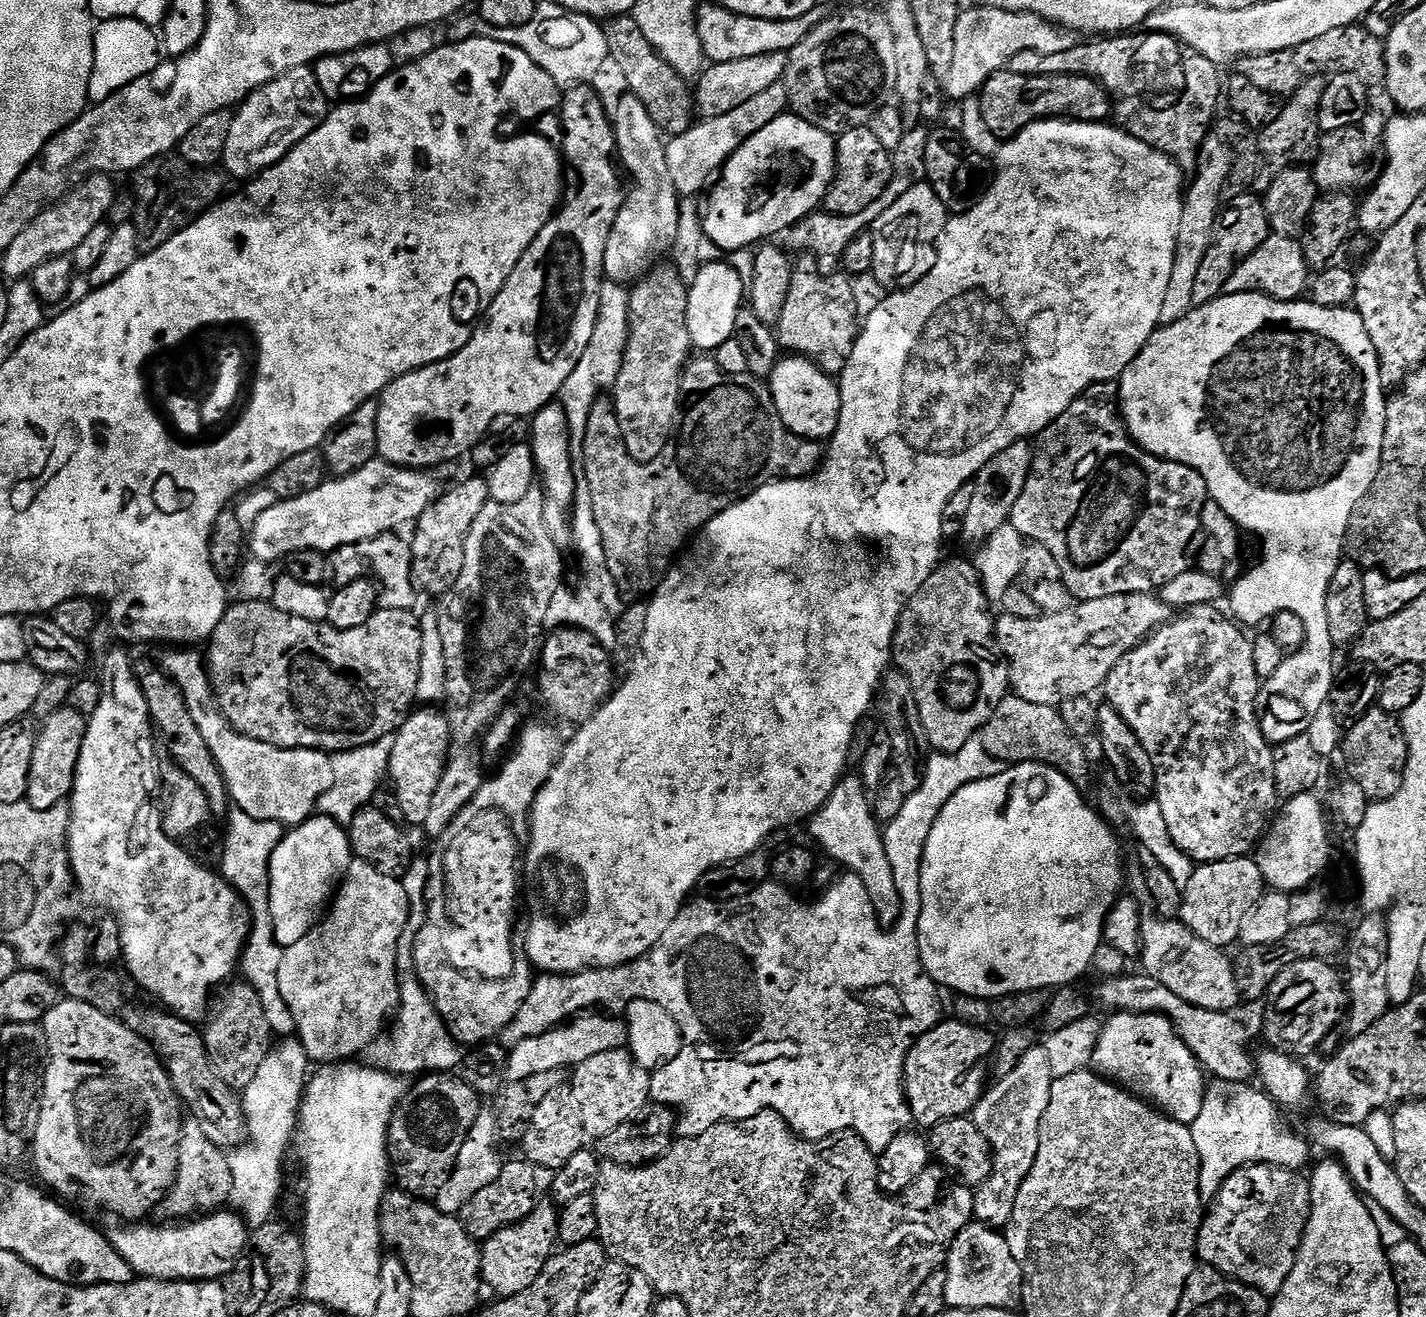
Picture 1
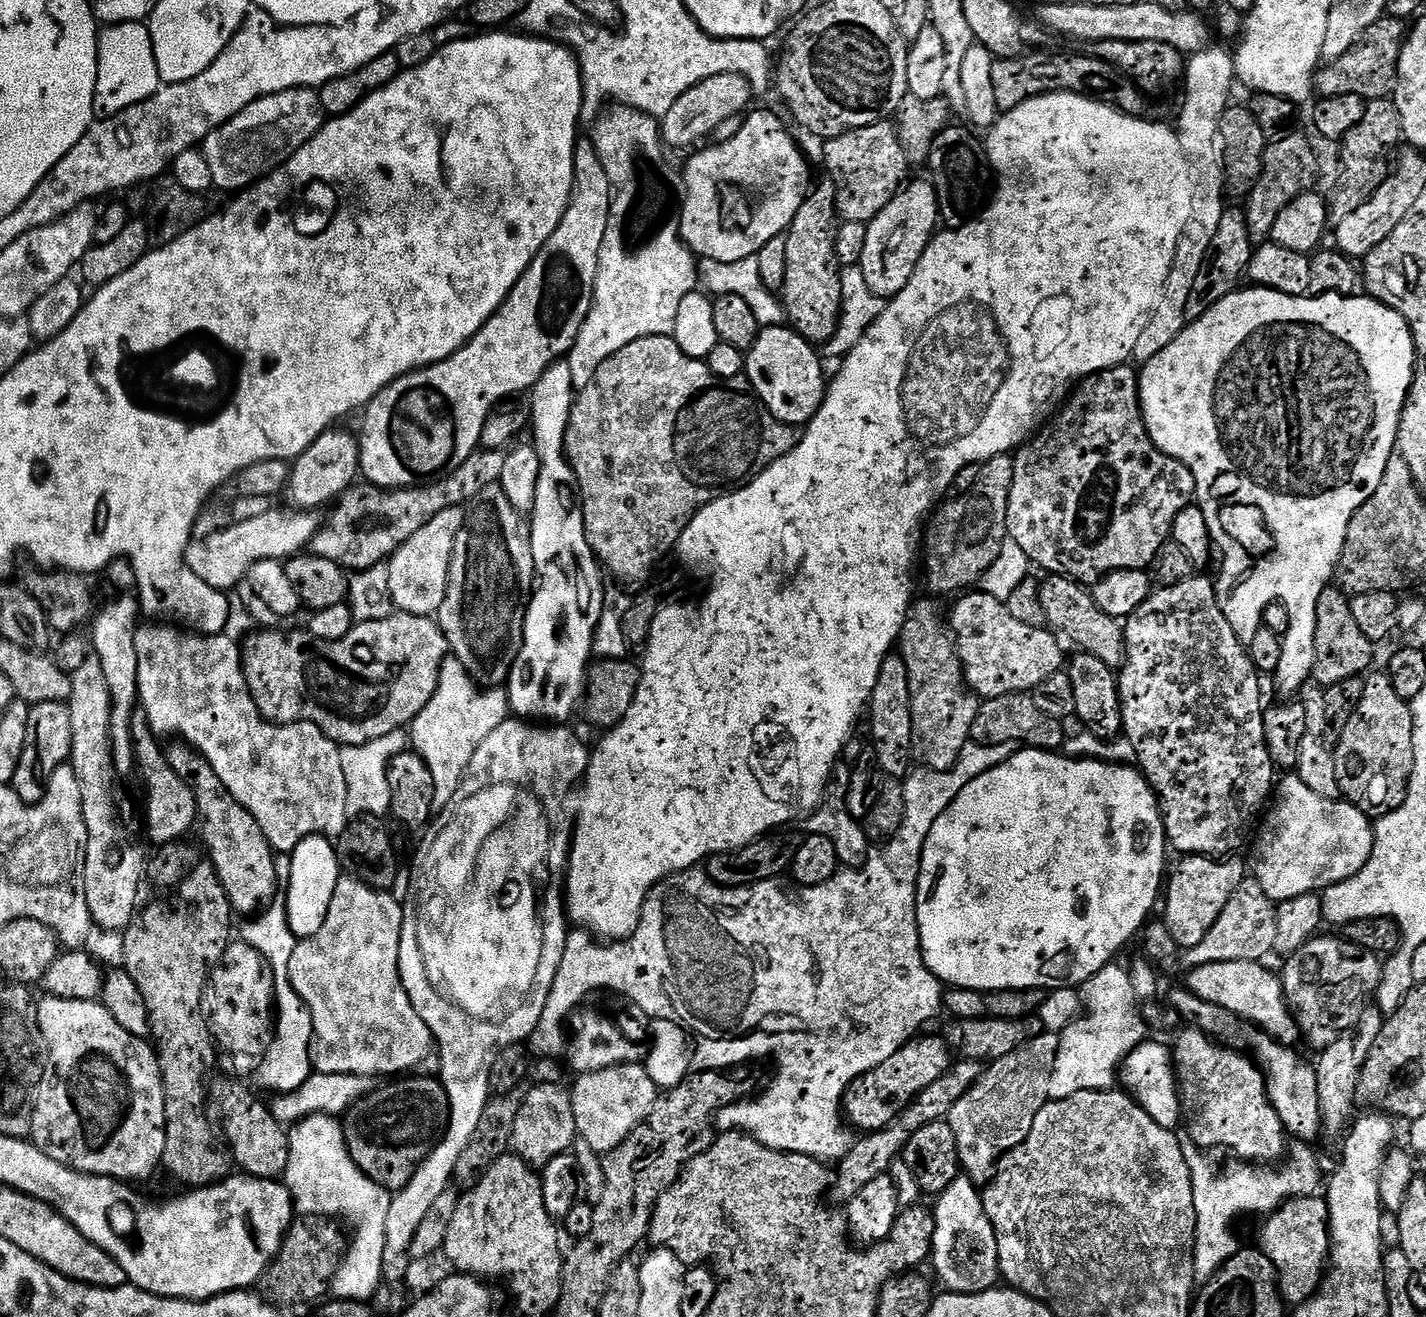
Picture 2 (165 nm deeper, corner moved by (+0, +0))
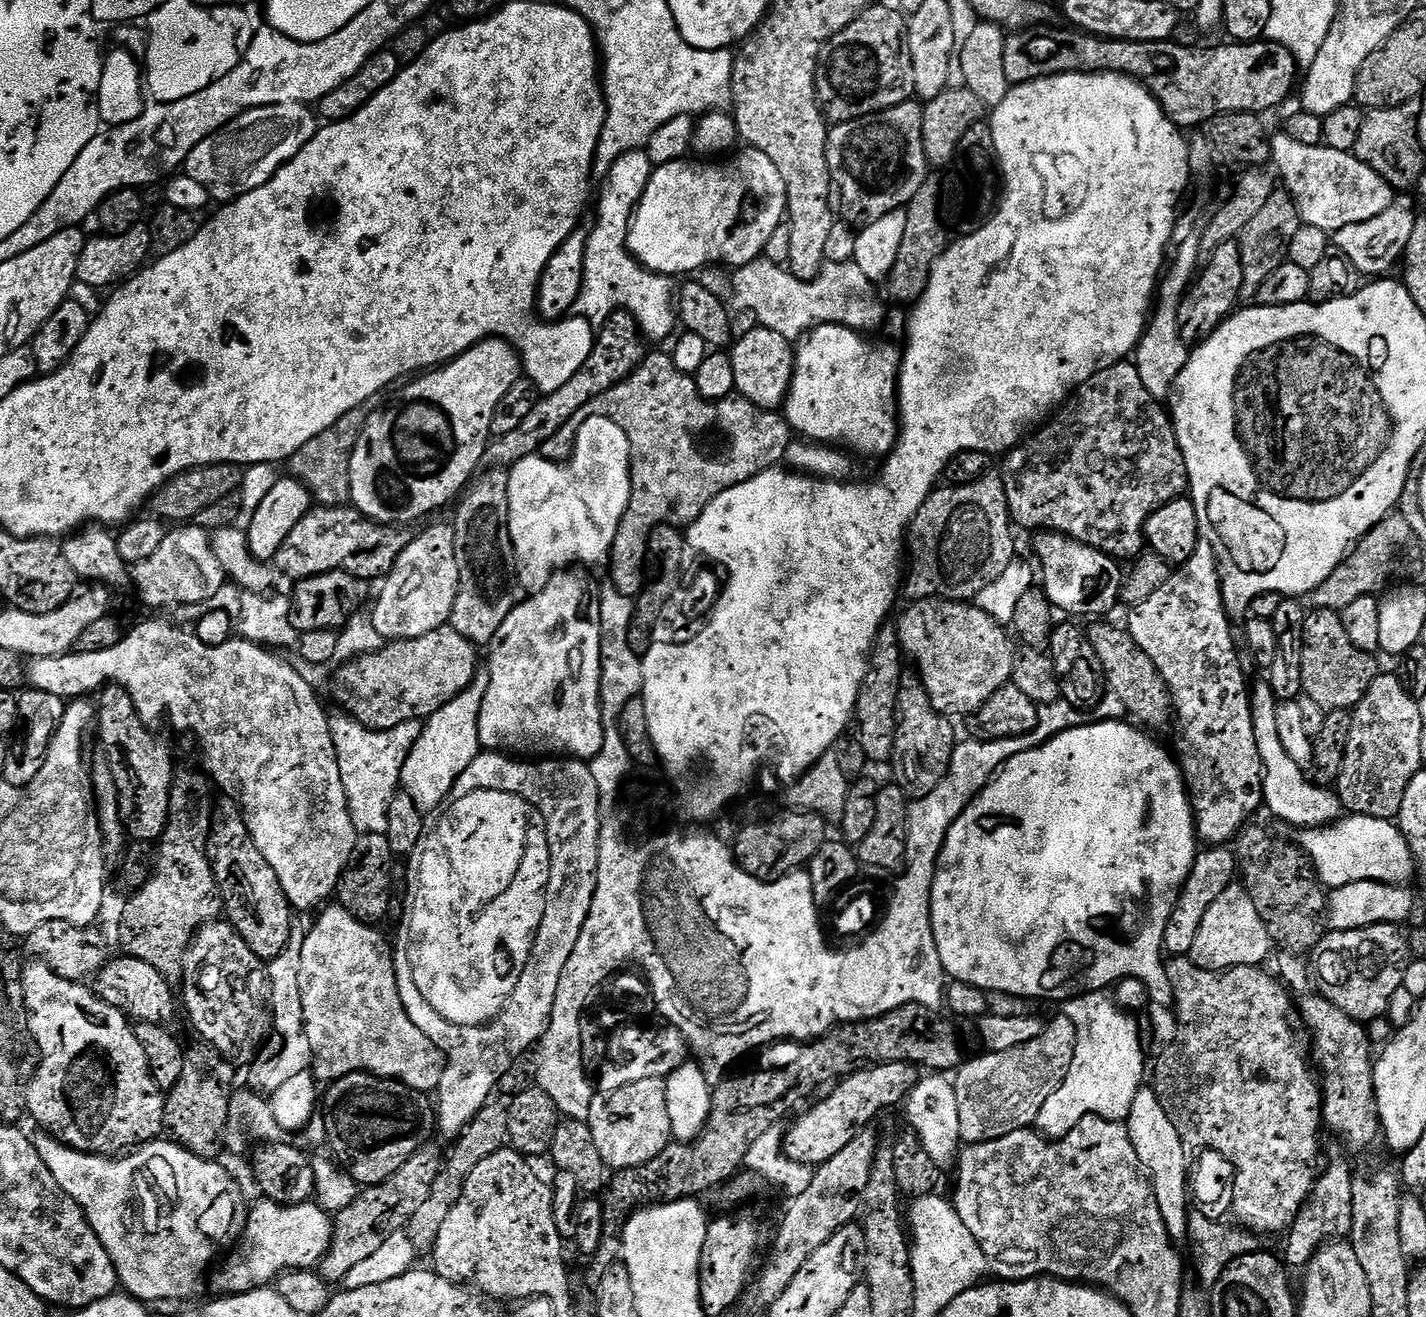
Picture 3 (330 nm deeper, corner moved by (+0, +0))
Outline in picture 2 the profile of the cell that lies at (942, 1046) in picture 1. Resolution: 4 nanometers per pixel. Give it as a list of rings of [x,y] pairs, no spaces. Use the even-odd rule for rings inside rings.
[[[923,1036],[909,1040],[906,1046],[902,1046],[902,1050],[898,1050],[898,1054],[886,1058],[882,1066],[874,1066],[874,1070],[870,1070],[865,1076],[859,1076],[851,1084],[842,1108],[846,1113],[847,1123],[853,1129],[861,1128],[859,1131],[864,1134],[882,1130],[916,1096],[922,1094],[938,1078],[942,1078],[942,1074],[946,1074],[946,1070],[954,1062],[949,1041],[939,1040],[936,1036]]]

